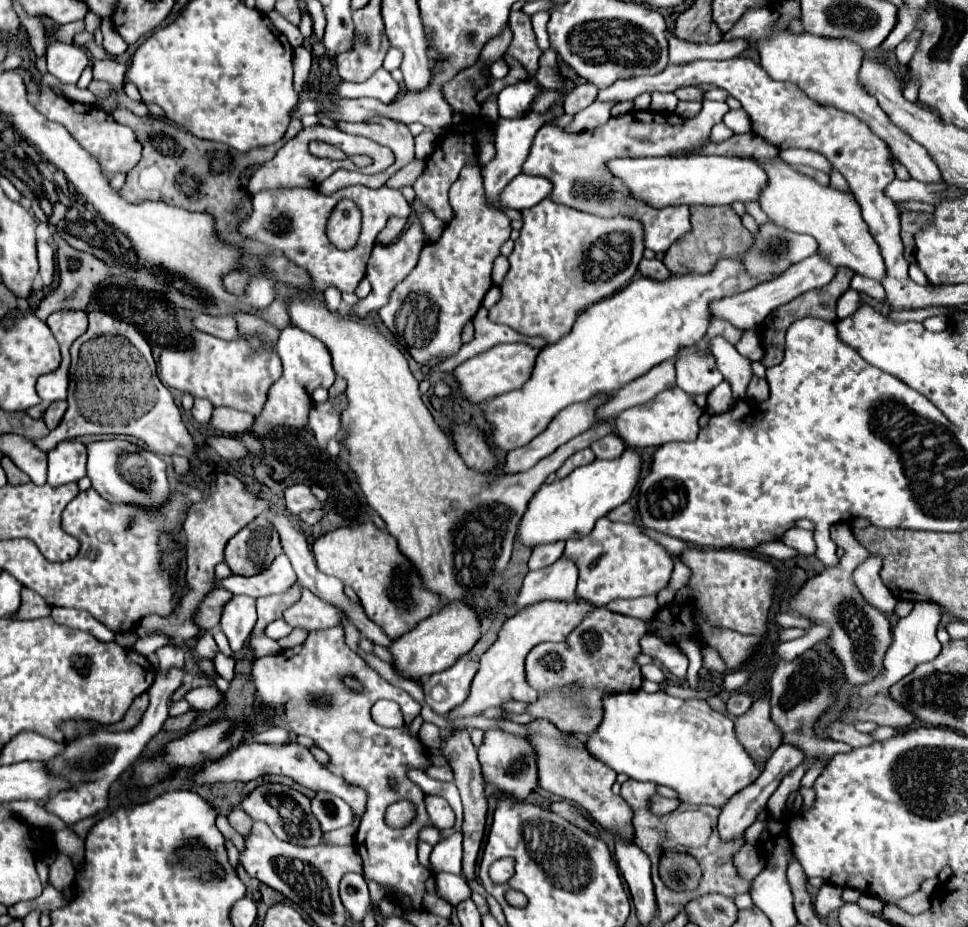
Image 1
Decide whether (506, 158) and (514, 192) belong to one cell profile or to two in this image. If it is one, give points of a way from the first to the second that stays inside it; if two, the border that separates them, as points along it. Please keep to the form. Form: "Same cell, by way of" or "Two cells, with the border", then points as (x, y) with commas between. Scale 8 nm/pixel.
Two cells, with the border (521, 212), (516, 209), (500, 206), (498, 200), (504, 186), (522, 172)

